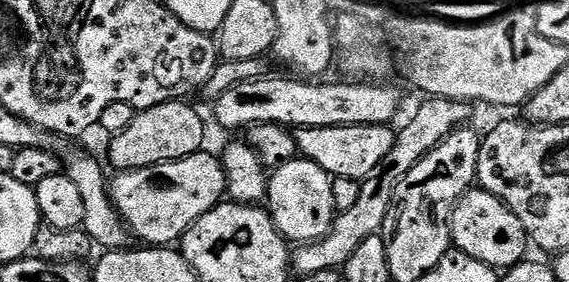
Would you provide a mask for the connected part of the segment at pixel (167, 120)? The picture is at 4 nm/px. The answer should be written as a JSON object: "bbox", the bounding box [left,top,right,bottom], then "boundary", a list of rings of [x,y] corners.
{"bbox":[111,102,204,170],"boundary":[[[172,102],[144,108],[129,122],[129,126],[114,137],[111,144],[111,164],[115,170],[148,168],[154,164],[167,164],[170,160],[183,160],[204,147],[203,120],[187,102]]]}

